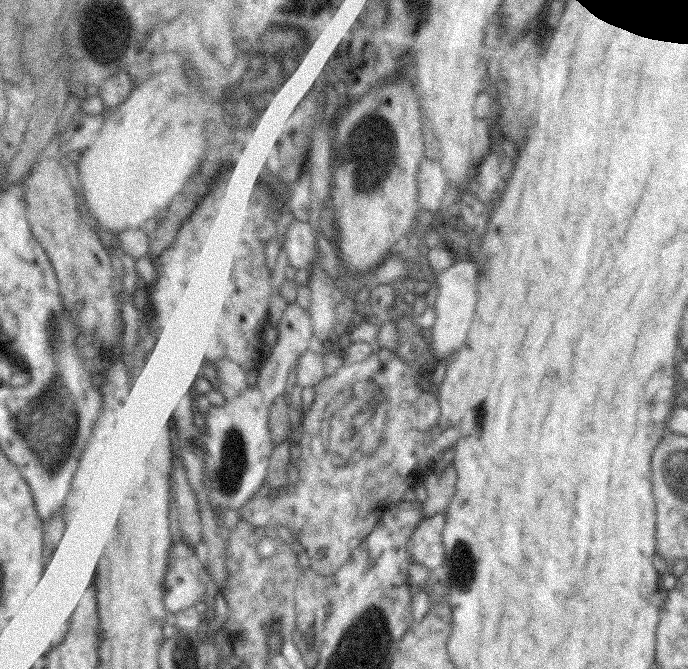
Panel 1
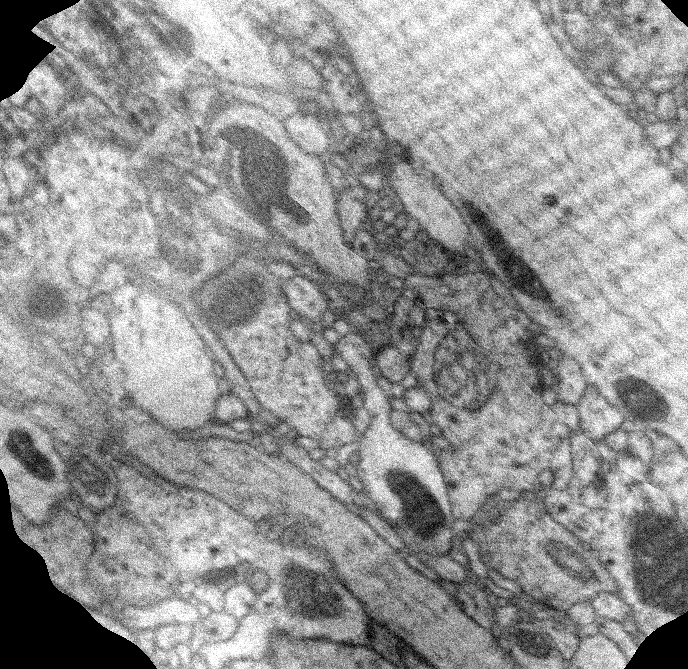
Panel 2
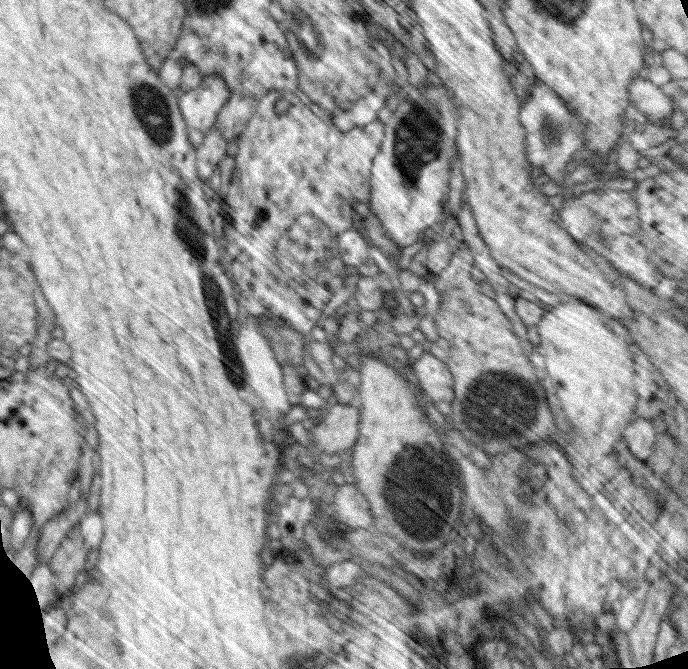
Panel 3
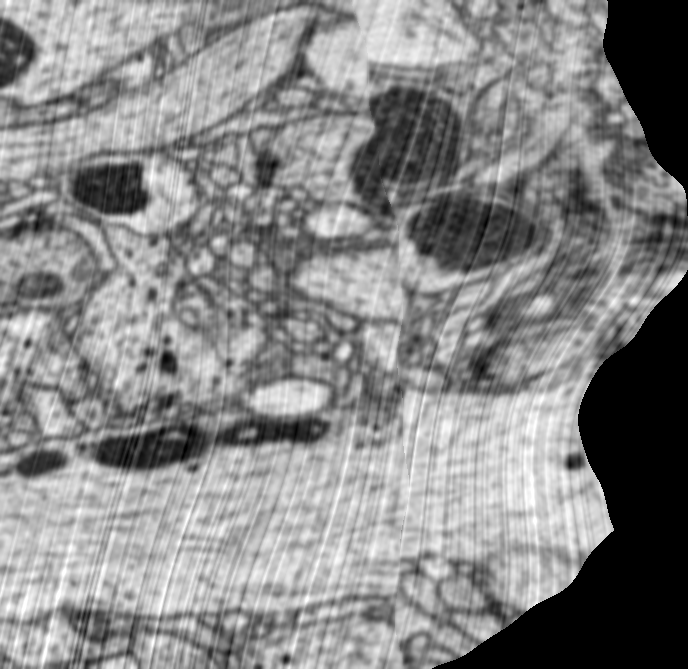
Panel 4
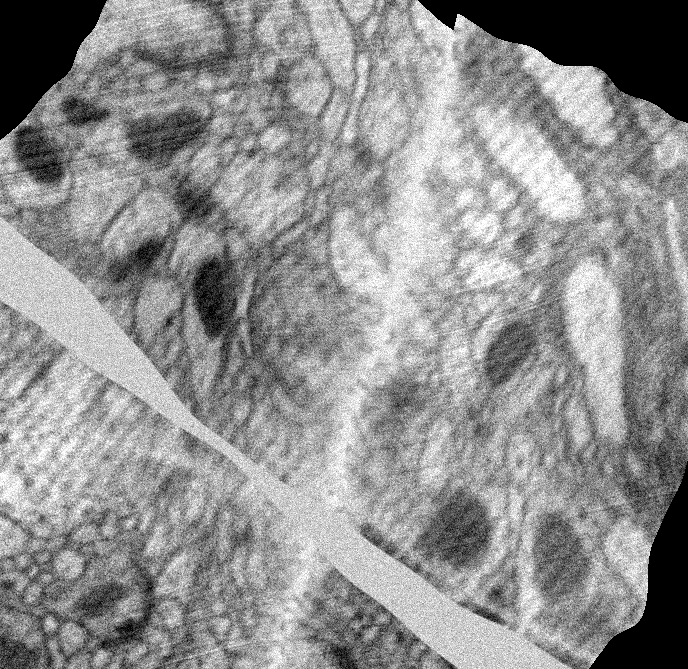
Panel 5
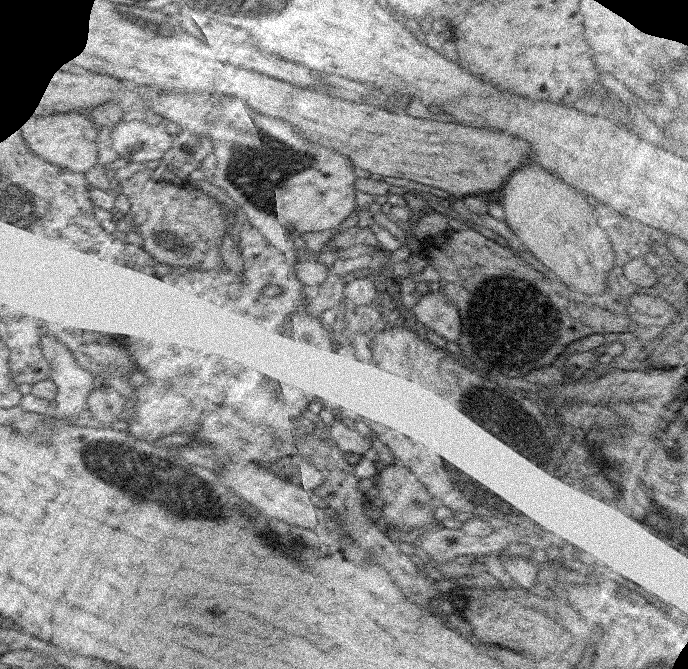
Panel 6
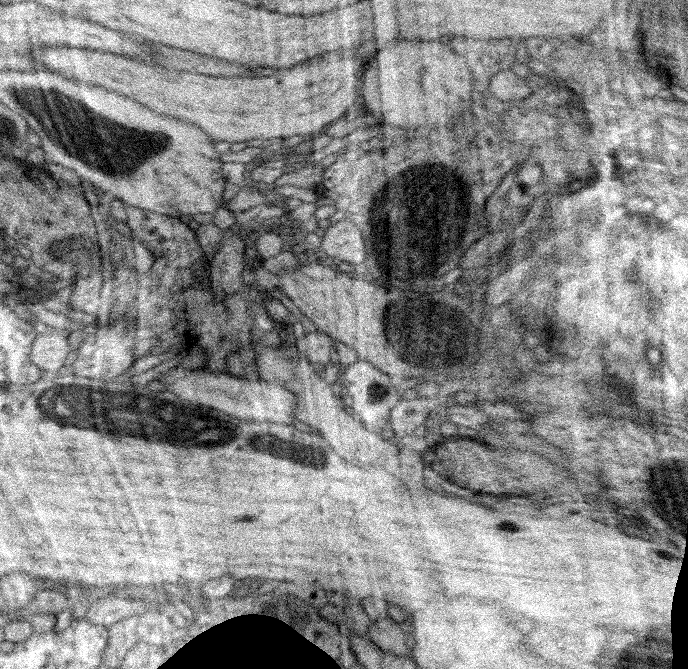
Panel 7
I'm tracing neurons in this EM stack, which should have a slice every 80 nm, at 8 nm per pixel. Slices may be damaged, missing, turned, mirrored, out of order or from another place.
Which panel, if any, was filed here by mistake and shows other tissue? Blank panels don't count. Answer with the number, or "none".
5

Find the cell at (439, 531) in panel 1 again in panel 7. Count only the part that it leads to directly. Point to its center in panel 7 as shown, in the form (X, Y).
(17, 338)

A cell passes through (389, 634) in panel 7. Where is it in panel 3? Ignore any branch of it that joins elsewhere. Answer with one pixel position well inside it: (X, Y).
(72, 558)

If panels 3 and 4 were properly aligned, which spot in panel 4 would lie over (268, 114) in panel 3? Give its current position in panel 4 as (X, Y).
(85, 346)

